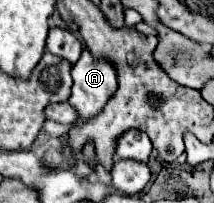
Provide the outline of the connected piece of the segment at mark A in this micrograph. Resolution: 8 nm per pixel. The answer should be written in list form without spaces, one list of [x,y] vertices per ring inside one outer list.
[[[84,49],[72,65],[72,95],[68,103],[78,111],[80,119],[90,119],[102,111],[116,91],[116,67],[106,57],[94,57]]]

